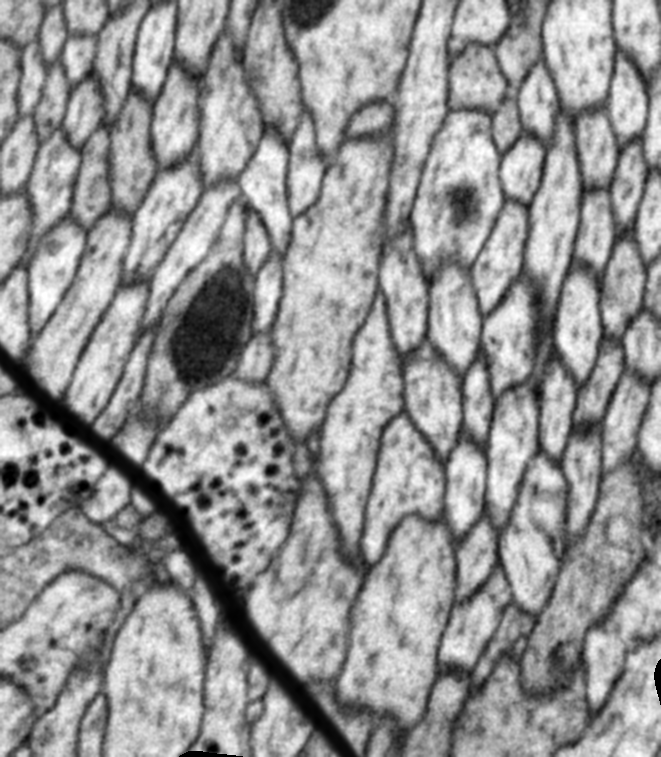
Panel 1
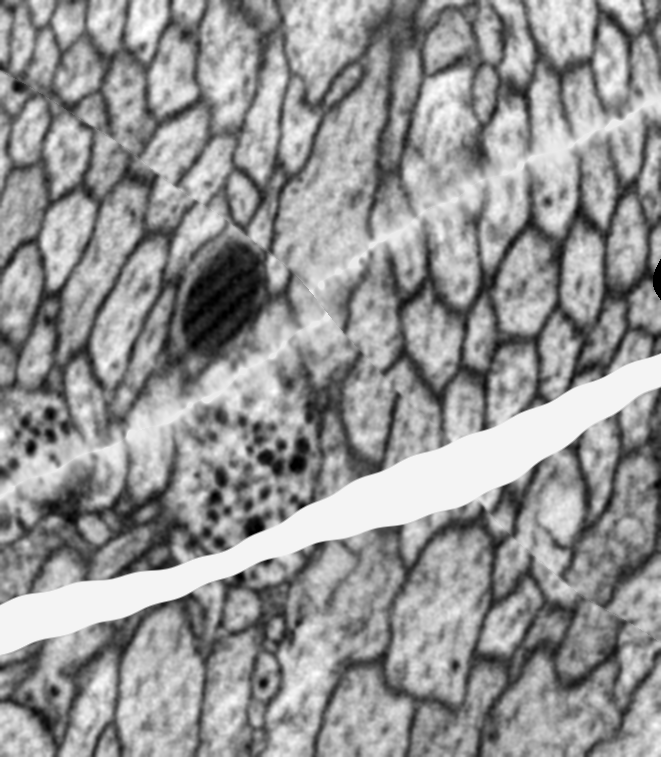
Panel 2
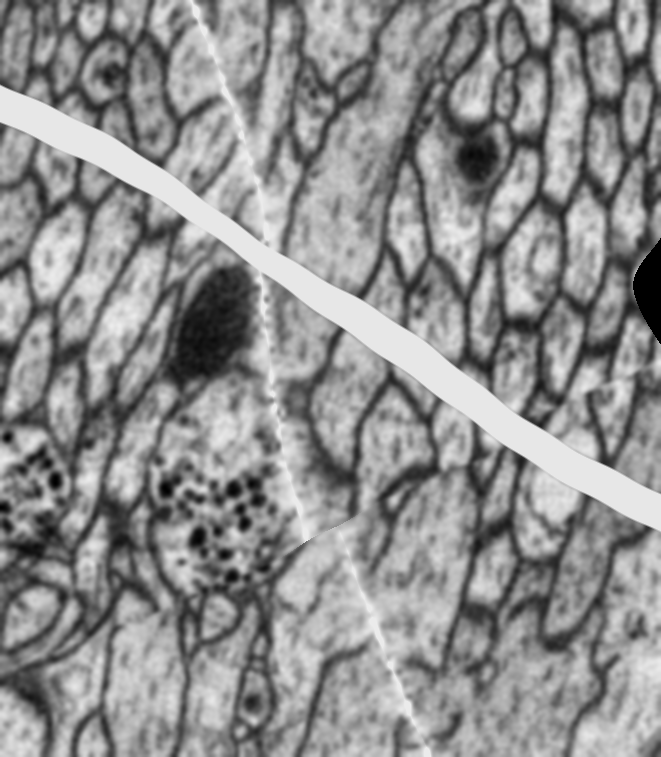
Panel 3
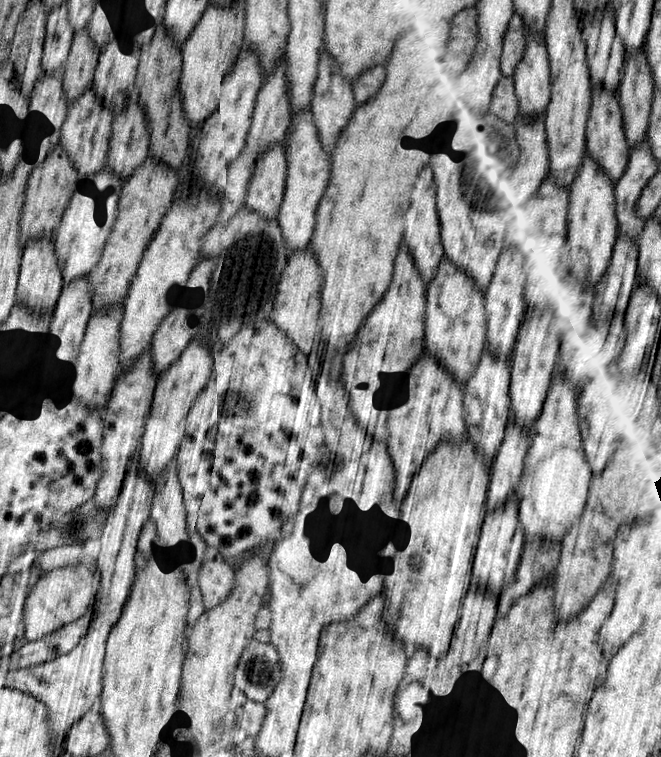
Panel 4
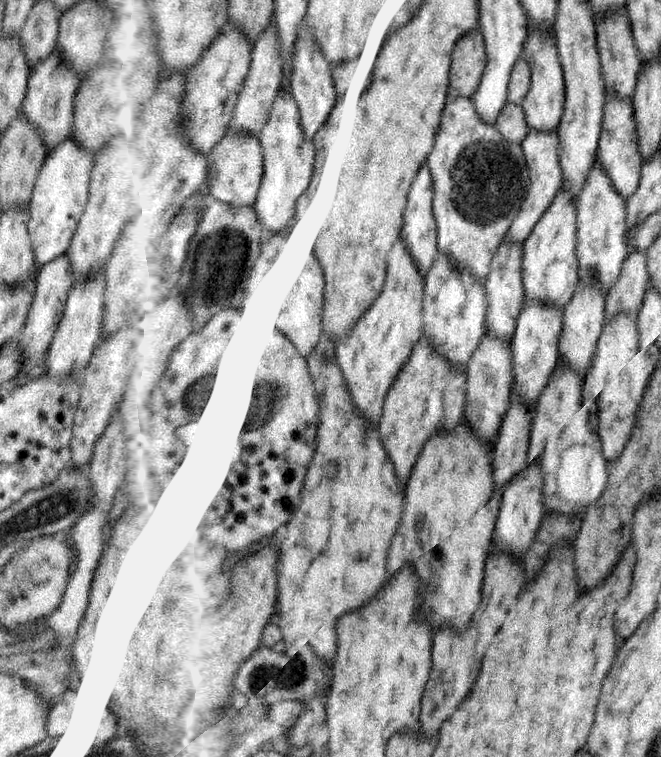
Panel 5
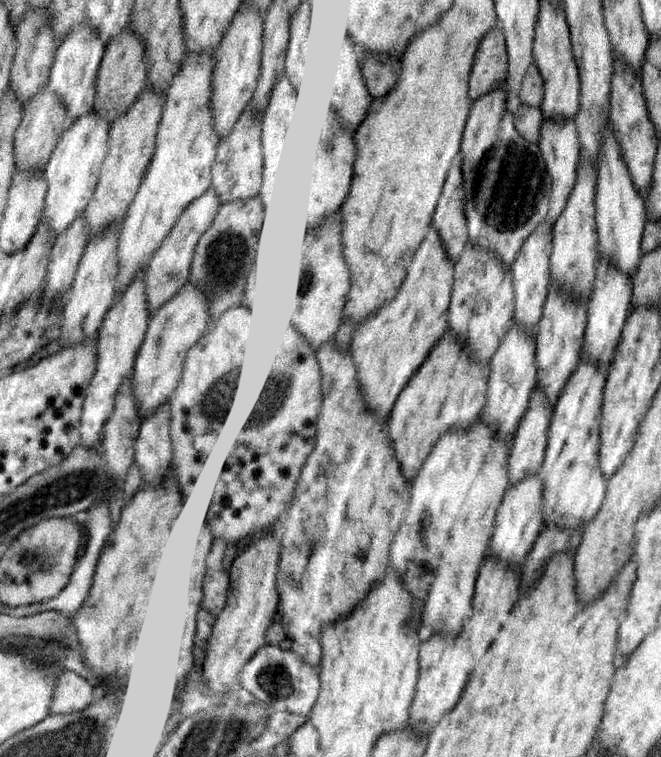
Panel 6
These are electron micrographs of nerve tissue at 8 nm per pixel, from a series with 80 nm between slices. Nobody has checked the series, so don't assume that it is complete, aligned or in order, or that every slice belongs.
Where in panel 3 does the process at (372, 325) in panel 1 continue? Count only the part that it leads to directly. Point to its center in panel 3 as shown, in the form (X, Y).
(358, 370)

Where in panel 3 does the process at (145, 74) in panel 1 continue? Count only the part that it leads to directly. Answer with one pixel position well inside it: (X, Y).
(176, 2)

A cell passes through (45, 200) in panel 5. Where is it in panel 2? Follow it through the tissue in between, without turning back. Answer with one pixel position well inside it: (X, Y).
(70, 223)

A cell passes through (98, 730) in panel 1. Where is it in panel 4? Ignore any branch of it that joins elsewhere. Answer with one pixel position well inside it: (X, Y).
(88, 738)

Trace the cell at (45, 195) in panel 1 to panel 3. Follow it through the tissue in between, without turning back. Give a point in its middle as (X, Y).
(57, 159)

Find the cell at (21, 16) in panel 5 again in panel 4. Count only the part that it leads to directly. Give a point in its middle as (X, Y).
(60, 33)

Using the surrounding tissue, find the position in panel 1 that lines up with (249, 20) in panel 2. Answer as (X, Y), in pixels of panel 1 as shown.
(260, 34)

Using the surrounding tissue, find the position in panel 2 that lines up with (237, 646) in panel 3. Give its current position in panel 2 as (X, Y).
(253, 633)

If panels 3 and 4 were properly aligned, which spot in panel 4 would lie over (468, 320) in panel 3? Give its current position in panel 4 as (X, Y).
(482, 336)

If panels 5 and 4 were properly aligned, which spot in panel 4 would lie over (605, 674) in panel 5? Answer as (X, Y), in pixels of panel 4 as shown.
(595, 685)

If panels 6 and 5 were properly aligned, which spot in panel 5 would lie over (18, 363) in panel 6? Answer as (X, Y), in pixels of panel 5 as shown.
(12, 379)

